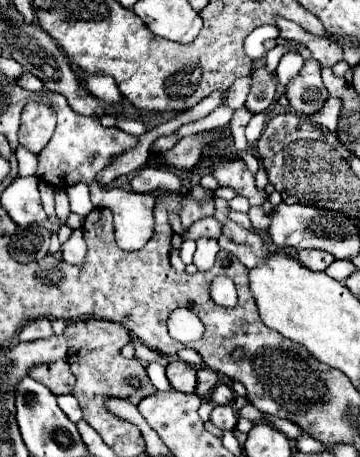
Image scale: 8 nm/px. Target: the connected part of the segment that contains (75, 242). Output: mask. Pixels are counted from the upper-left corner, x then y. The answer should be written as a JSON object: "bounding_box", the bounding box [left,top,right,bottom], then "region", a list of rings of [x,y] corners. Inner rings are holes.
{"bounding_box":[61,228,87,266],"region":[[[81,228],[73,230],[71,238],[61,246],[61,254],[63,254],[63,260],[65,260],[67,264],[73,264],[73,266],[83,266],[83,264],[85,264],[87,244],[85,244],[83,230],[81,230]]]}

